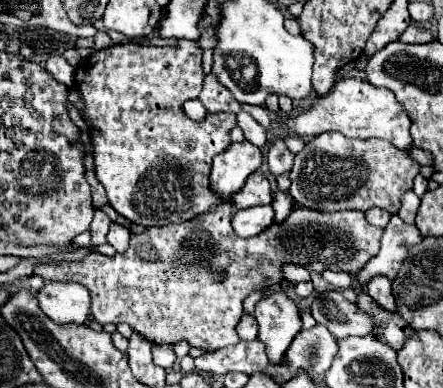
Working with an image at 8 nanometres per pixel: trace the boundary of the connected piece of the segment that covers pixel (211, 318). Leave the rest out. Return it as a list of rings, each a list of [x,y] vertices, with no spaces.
[[[220,201],[214,211],[202,213],[202,217],[194,217],[194,221],[150,227],[144,233],[132,235],[130,247],[124,253],[116,253],[114,257],[106,257],[100,255],[98,251],[92,251],[82,261],[58,261],[58,263],[40,261],[34,265],[34,273],[44,279],[76,281],[84,285],[90,291],[92,315],[100,325],[128,323],[136,333],[140,333],[150,343],[174,345],[184,339],[192,347],[216,351],[228,345],[236,345],[240,341],[236,335],[236,325],[244,315],[242,301],[258,289],[266,289],[280,283],[282,281],[280,265],[286,261],[296,261],[294,255],[304,257],[304,249],[306,249],[306,269],[316,273],[322,273],[326,269],[358,273],[380,249],[382,229],[372,227],[364,219],[362,211],[318,213],[302,207],[302,209],[294,209],[282,225],[272,223],[268,231],[250,239],[240,239],[234,233],[230,225],[232,213],[234,213],[234,203]]]

